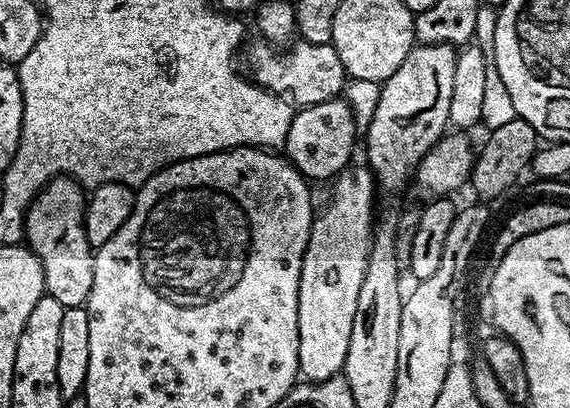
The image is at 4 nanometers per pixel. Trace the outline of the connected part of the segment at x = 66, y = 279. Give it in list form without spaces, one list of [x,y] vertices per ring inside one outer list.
[[[61,175],[53,177],[32,201],[24,217],[24,235],[29,249],[42,263],[47,296],[66,307],[83,306],[94,283],[96,258],[84,230],[86,193],[79,181]]]

